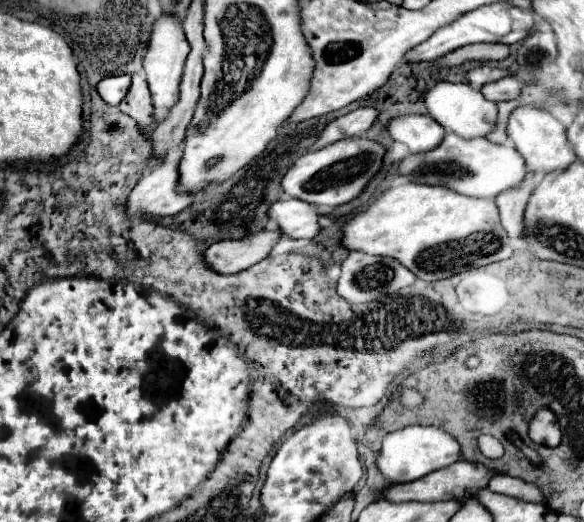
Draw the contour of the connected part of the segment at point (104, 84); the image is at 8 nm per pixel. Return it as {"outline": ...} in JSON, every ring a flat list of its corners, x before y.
{"outline":[[108,76,98,82,96,90,108,106,118,106,130,88,130,76]]}

